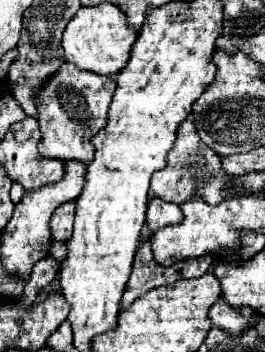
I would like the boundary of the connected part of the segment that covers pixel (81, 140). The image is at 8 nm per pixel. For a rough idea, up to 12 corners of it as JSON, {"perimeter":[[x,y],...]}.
{"perimeter":[[63,63],[35,93],[39,153],[89,163],[117,83]]}

